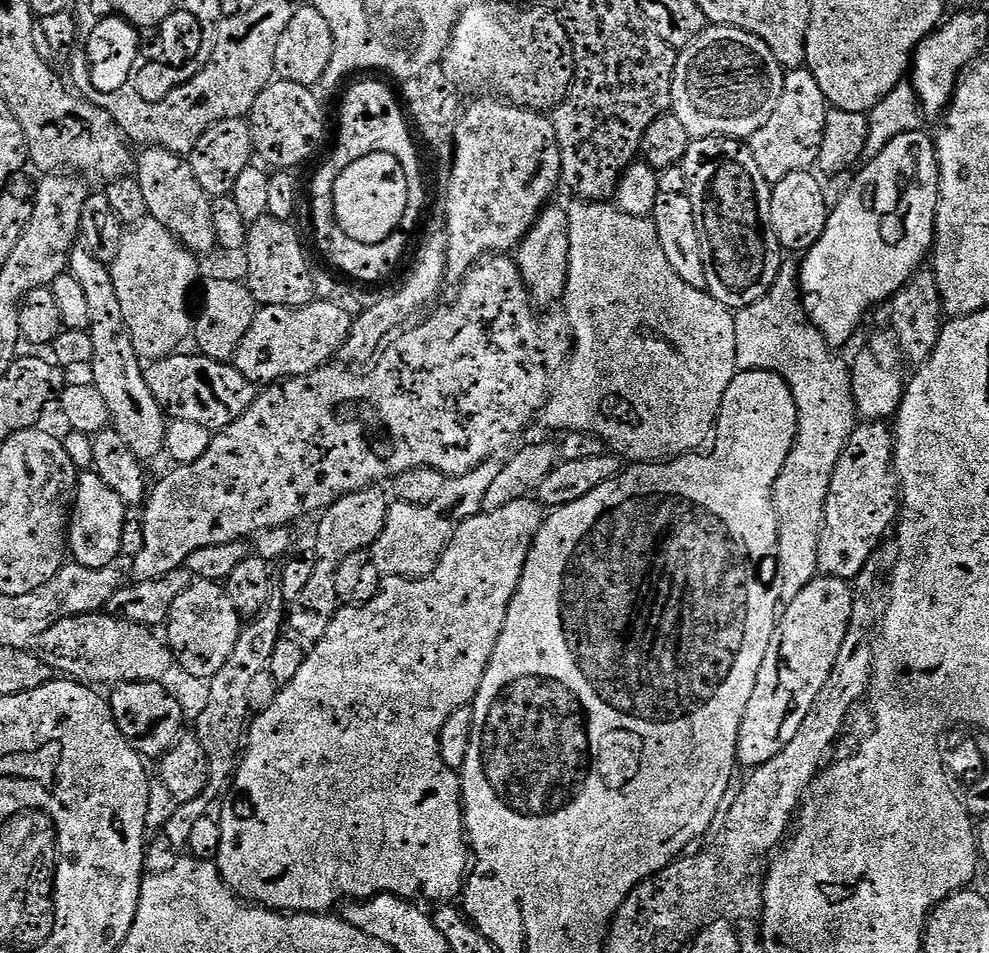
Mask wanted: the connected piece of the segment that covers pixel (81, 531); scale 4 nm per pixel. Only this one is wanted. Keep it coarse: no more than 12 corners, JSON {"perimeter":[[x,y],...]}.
{"perimeter":[[93,470],[76,477],[68,551],[110,568],[124,544],[125,504]]}

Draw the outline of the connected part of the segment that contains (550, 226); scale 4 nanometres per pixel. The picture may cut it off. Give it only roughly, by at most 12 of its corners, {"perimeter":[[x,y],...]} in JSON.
{"perimeter":[[541,210],[514,261],[537,309],[563,301],[570,218]]}

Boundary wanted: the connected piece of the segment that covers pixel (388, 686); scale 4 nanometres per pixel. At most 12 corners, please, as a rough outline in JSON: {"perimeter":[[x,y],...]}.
{"perimeter":[[546,519],[456,527],[342,606],[251,717],[214,863],[241,900],[452,902],[440,731]]}

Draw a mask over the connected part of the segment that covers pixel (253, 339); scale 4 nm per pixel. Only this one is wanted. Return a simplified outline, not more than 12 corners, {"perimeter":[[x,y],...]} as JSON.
{"perimeter":[[317,298],[263,306],[234,363],[267,386],[325,367],[353,313]]}

